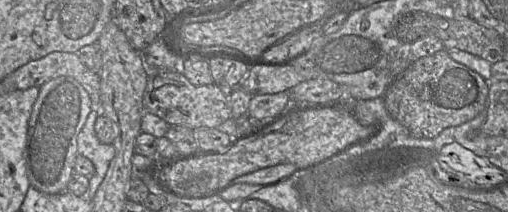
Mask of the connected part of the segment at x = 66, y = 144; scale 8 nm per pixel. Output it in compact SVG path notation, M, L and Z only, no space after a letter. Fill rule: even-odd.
M57 77L39 87L39 95L28 123L24 150L26 172L31 187L50 195L67 190L73 174L77 152L77 136L93 110L85 89L71 77Z

